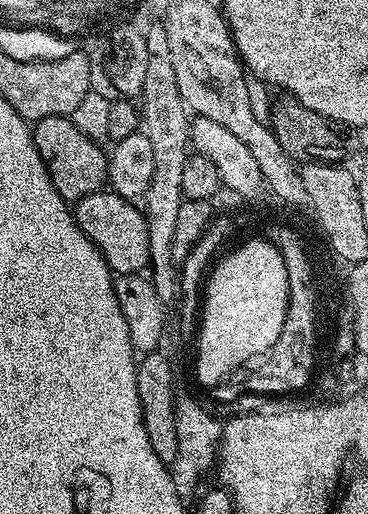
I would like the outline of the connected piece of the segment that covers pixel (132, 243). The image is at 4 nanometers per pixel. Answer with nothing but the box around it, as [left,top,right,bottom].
[74,191,151,274]

